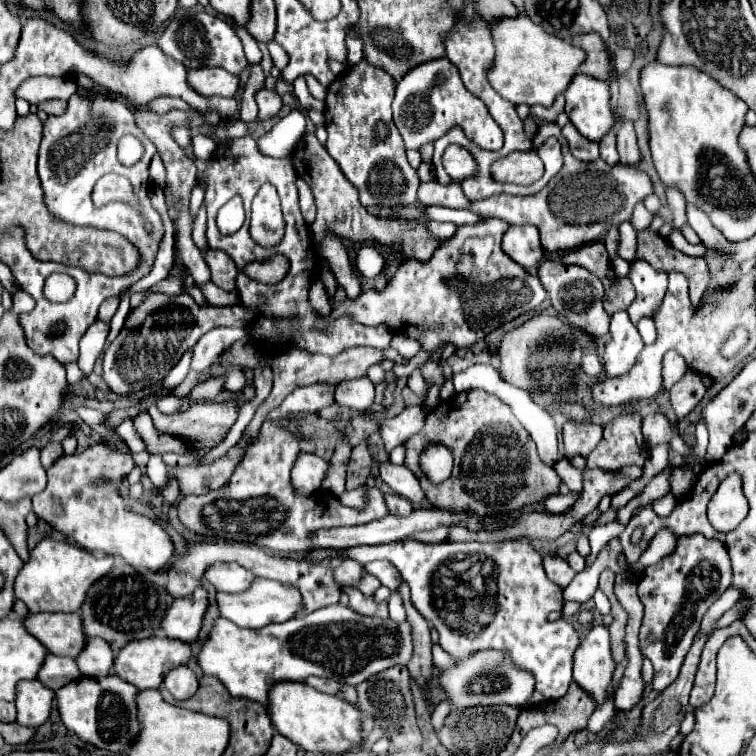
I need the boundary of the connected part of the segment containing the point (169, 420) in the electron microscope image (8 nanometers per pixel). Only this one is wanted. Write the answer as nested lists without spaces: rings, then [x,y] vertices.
[[[232,396],[224,402],[202,402],[202,404],[192,404],[188,410],[184,412],[176,412],[176,414],[162,414],[156,408],[150,408],[148,414],[152,416],[158,432],[168,432],[174,436],[184,436],[184,440],[196,440],[196,444],[200,444],[200,448],[204,448],[204,452],[200,452],[194,458],[204,458],[210,454],[212,448],[216,448],[228,434],[228,430],[232,428],[232,424],[238,418],[238,398]]]

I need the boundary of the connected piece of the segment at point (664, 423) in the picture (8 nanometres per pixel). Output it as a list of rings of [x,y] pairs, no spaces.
[[[651,413],[642,421],[642,434],[650,447],[669,443],[670,438],[678,433],[677,428],[672,428],[668,419],[661,413]]]

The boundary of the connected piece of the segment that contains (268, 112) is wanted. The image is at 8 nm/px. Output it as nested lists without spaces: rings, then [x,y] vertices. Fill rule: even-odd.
[[[262,88],[258,94],[256,94],[256,102],[258,102],[258,118],[260,120],[268,120],[272,116],[276,116],[282,108],[282,98],[274,92],[274,90],[266,90]]]

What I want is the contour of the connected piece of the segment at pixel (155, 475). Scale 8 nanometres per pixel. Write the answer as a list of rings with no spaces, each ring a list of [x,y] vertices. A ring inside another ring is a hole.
[[[150,456],[146,472],[148,472],[148,478],[152,480],[152,484],[156,484],[156,486],[164,486],[168,480],[166,478],[166,464],[164,464],[162,456]]]

